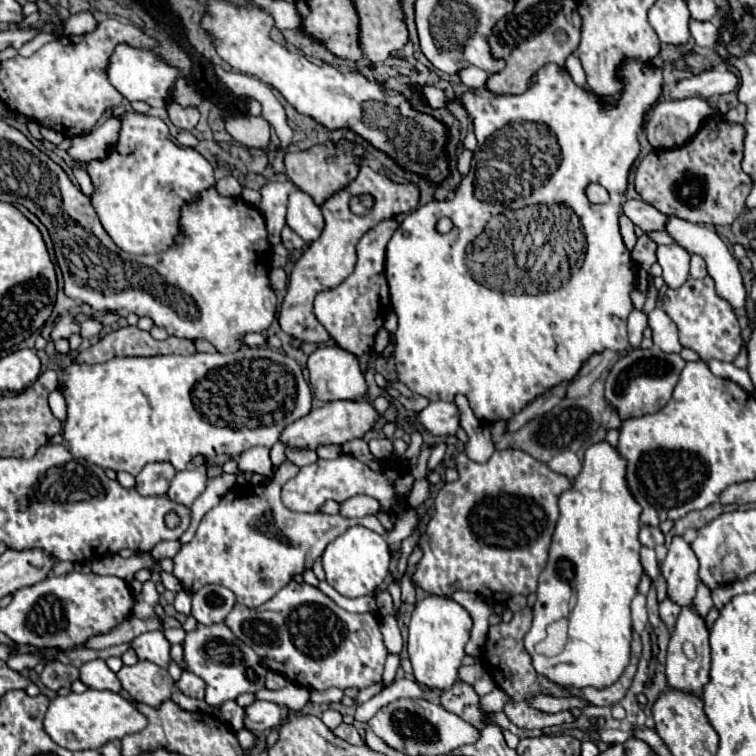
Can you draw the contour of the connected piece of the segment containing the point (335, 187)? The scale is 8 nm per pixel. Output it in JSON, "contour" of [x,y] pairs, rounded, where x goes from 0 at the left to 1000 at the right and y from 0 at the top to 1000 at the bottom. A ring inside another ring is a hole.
{"contour":[[[450,187],[442,197],[429,197],[429,194],[413,194],[407,200],[394,200],[394,202],[378,202],[376,205],[376,221],[381,237],[402,255],[407,255],[421,271],[426,271],[434,261],[442,255],[458,250],[474,231],[474,221],[466,216],[468,208],[479,205],[479,194],[463,192],[458,187]]]}

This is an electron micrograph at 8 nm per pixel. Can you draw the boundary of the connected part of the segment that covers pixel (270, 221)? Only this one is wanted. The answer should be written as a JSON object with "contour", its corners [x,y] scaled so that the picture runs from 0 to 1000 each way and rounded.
{"contour":[[[349,242],[347,250],[344,250],[344,255],[347,255],[344,279],[352,290],[354,319],[360,324],[373,321],[370,306],[378,298],[378,269],[381,269],[381,258],[389,250],[392,247],[386,242]]]}

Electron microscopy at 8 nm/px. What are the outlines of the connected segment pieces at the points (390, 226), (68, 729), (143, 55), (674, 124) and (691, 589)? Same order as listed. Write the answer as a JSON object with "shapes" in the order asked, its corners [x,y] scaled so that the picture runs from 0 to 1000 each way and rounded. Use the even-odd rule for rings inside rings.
{"shapes":[[[[513,290],[492,300],[474,321],[474,348],[468,361],[444,382],[421,388],[415,398],[415,417],[421,419],[421,425],[431,433],[431,438],[452,462],[468,470],[479,470],[495,456],[495,443],[508,430],[508,417],[513,417],[516,411],[516,388],[508,348],[511,348],[511,324],[524,303],[526,303],[524,290]]],[[[116,911],[111,917],[93,917],[87,922],[74,919],[61,940],[58,964],[85,991],[130,991],[143,980],[164,978],[167,972],[183,970],[193,962],[193,948],[180,935],[148,914]]],[[[156,60],[146,78],[143,102],[146,110],[169,131],[169,134],[190,134],[198,142],[220,142],[228,131],[228,115],[233,107],[235,91],[220,86],[209,73],[198,67],[172,65],[169,60]]],[[[907,128],[897,134],[873,134],[857,152],[854,181],[865,197],[902,194],[923,171],[931,157],[947,152],[950,144],[942,142],[929,128]]],[[[892,710],[881,739],[873,745],[884,790],[899,803],[913,803],[923,774],[923,739],[902,710]]]]}

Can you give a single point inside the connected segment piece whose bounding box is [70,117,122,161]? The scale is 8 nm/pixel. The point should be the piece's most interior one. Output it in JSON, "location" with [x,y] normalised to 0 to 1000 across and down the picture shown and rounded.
{"location":[127,190]}

